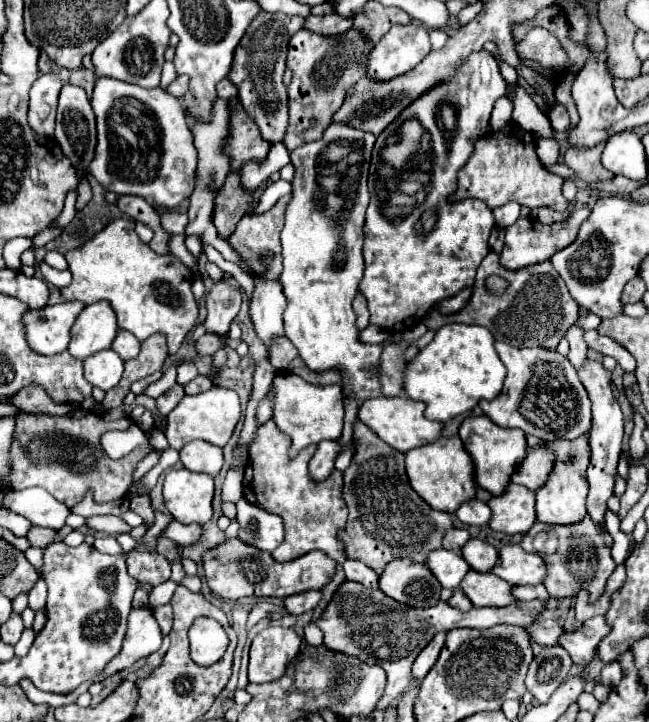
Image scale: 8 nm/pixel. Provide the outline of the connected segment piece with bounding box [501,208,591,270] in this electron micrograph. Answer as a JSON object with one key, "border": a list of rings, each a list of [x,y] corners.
{"border":[[[579,208],[579,210],[573,210],[565,222],[557,222],[551,226],[541,224],[533,218],[521,216],[515,224],[505,228],[505,246],[501,252],[501,266],[505,266],[509,270],[517,270],[517,268],[525,268],[525,266],[549,260],[557,250],[563,250],[577,238],[577,230],[589,218],[589,214],[591,214],[589,208]]]}

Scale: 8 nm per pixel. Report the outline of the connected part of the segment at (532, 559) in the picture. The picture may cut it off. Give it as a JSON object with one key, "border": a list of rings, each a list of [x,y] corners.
{"border":[[[511,544],[501,548],[501,558],[499,564],[493,568],[493,574],[513,586],[535,586],[545,580],[547,568],[539,554],[525,552],[519,544]]]}

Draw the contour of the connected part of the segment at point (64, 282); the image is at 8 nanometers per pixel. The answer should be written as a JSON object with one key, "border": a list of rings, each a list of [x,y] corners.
{"border":[[[45,262],[41,264],[41,274],[45,276],[45,280],[49,280],[55,288],[65,288],[65,286],[69,286],[69,282],[71,282],[71,274],[69,274],[69,270],[55,270],[55,268],[51,268],[51,266],[47,266]]]}

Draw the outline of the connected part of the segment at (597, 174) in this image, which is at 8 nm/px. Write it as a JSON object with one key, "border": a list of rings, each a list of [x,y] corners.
{"border":[[[603,142],[591,146],[589,150],[569,148],[565,152],[565,164],[571,166],[577,172],[577,176],[587,184],[593,180],[609,180],[613,178],[613,174],[601,166],[601,150],[603,150]]]}

